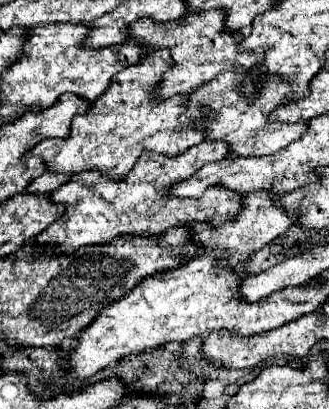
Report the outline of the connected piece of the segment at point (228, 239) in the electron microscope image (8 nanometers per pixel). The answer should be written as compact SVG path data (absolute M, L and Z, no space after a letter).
M255 191L255 195L249 195L245 199L243 211L235 219L231 219L231 221L227 221L219 227L213 227L211 223L203 223L203 221L201 223L191 223L193 237L195 237L195 241L203 243L207 247L207 251L209 249L221 249L221 247L227 249L231 265L237 265L237 263L249 259L263 245L267 245L273 239L277 239L279 235L283 235L295 223L295 219L289 217L287 211L283 211L283 207L277 205L279 197L281 195L273 193L273 191Z

